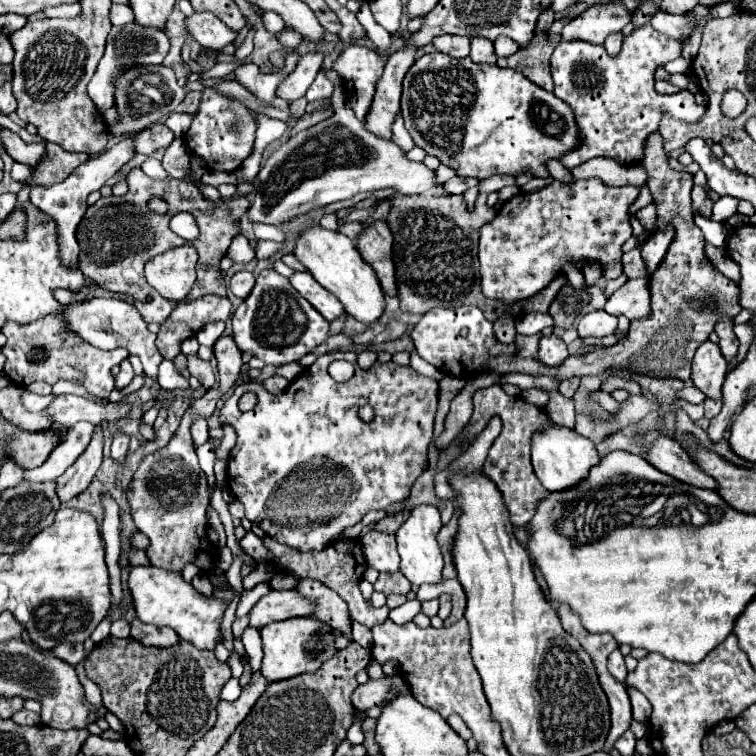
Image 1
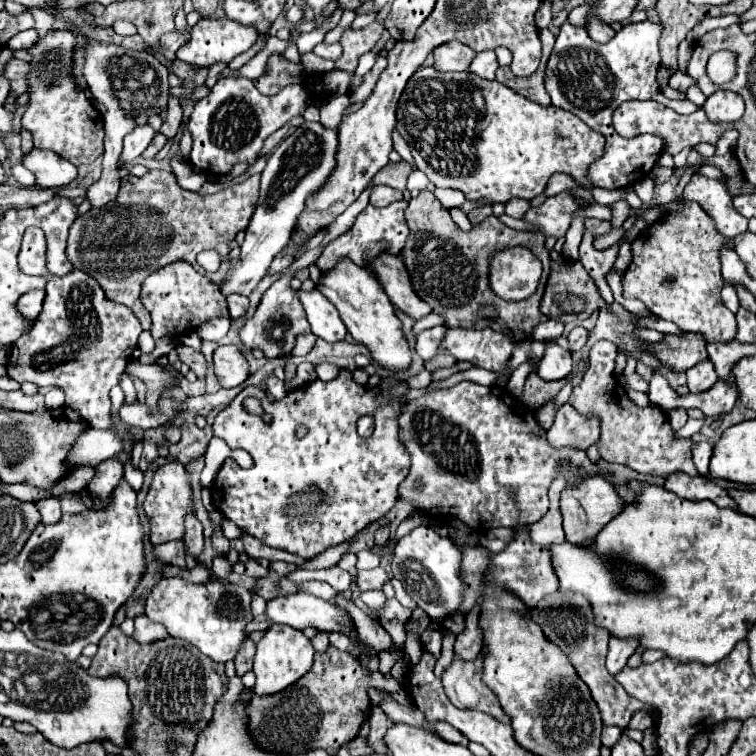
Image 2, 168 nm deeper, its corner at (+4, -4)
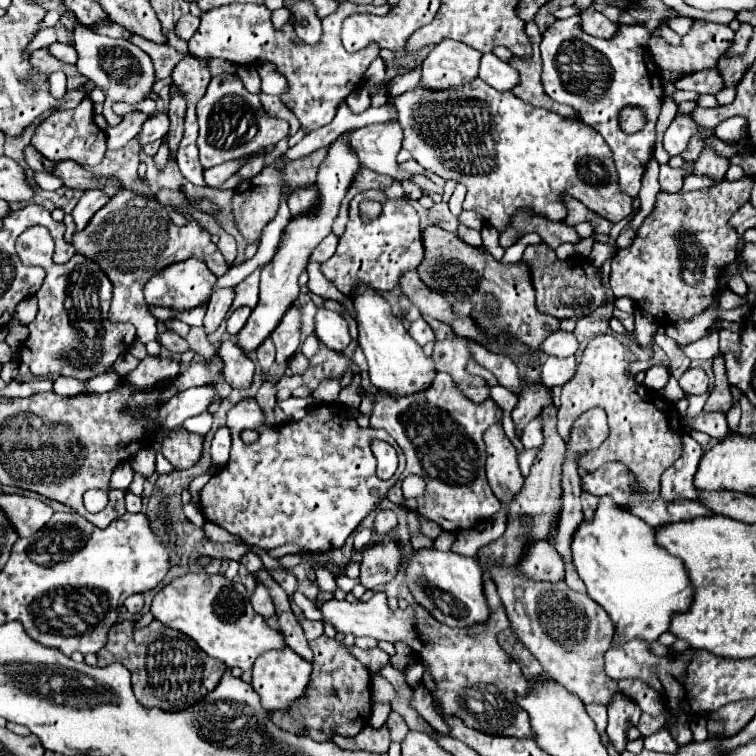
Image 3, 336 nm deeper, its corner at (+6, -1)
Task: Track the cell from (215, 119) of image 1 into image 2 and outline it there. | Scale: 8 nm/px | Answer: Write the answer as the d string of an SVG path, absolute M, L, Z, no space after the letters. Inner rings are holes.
M221 78L211 92L201 98L193 114L189 116L187 128L193 138L191 164L207 174L223 176L229 174L235 164L255 164L265 140L285 126L293 116L303 114L309 102L309 92L303 84L285 86L275 96L263 96L247 78Z

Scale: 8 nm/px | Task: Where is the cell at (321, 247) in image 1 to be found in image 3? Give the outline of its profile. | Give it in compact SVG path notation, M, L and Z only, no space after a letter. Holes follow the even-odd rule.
M357 287L357 291L351 295L353 305L357 309L357 323L359 323L359 347L363 349L367 361L369 361L369 377L371 385L379 391L387 391L395 397L399 395L413 395L417 391L429 389L433 385L433 377L437 375L437 369L433 365L433 359L427 357L407 333L401 319L393 317L389 303L379 297L373 289Z

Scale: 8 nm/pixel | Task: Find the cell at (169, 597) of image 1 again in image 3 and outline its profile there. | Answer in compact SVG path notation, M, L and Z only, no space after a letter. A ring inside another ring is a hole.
M187 573L163 587L151 605L157 621L189 635L209 657L223 661L227 667L249 671L259 655L271 649L285 649L281 633L271 629L249 603L249 593L241 583L229 581L223 575Z

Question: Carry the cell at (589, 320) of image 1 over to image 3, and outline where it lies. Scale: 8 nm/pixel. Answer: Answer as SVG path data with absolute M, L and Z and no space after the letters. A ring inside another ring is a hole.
M555 331L541 343L541 351L553 357L569 357L569 355L575 355L577 349L579 349L579 343L575 335L567 331Z

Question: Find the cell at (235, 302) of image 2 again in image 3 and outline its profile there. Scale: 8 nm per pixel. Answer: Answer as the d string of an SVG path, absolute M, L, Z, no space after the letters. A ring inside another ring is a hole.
M239 307L239 309L235 309L235 311L231 313L231 317L227 319L227 333L229 333L229 335L237 335L237 333L243 329L243 325L247 323L249 315L251 315L251 309L249 309L249 307Z

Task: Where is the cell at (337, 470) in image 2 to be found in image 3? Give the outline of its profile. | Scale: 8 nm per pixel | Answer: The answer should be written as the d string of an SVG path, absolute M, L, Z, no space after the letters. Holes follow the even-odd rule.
M245 399L237 403L227 415L227 427L233 435L231 457L227 465L217 471L199 491L199 507L205 519L223 527L231 535L241 537L245 543L265 551L271 551L285 543L299 543L309 553L327 553L343 547L345 539L377 507L377 503L387 495L389 487L395 485L405 469L405 455L399 445L395 445L393 437L389 437L389 433L371 427L361 429L353 419L345 415L345 411L347 409L339 405L313 407L301 423L287 423L281 429L269 429L263 425L263 411L259 409L257 401ZM245 429L257 429L259 439L255 443L243 443L239 435ZM373 439L389 443L399 455L399 467L395 475L387 481L381 481L375 475L377 461L371 453Z

